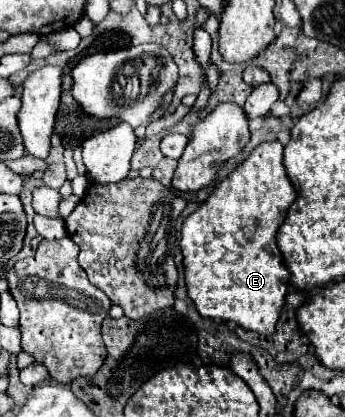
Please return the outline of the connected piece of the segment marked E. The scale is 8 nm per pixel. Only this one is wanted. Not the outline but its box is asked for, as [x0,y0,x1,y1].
[181,140,297,334]

